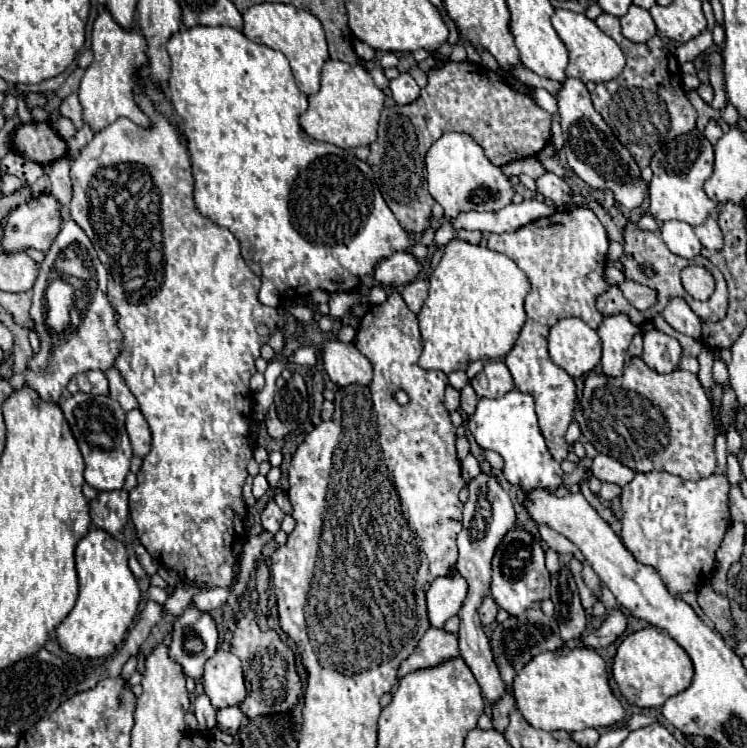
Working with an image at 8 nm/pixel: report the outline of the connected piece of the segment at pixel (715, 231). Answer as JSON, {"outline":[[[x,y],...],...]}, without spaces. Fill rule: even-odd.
{"outline":[[[711,217],[707,219],[703,225],[695,227],[695,235],[701,239],[701,243],[707,249],[721,249],[723,247],[723,239],[721,239],[721,229],[717,225],[717,221]]]}

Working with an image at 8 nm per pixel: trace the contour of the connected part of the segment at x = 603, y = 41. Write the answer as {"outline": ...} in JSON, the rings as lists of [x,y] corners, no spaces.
{"outline":[[[555,9],[551,23],[559,35],[559,39],[565,43],[567,51],[569,51],[569,67],[567,67],[567,77],[577,77],[585,83],[597,83],[597,81],[609,81],[615,79],[623,67],[625,67],[625,57],[619,49],[619,45],[605,35],[595,21],[591,21],[587,15],[583,13],[575,13],[575,11],[567,11],[567,9]]]}

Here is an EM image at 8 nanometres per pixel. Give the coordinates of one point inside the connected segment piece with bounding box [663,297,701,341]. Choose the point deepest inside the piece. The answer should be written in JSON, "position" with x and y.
{"position":[678,314]}

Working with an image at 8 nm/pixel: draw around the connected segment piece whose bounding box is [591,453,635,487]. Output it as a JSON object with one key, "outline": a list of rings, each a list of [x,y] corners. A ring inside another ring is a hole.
{"outline":[[[597,455],[593,459],[593,465],[591,465],[591,475],[597,477],[599,481],[607,481],[607,483],[617,483],[617,485],[627,485],[633,477],[635,477],[635,471],[617,463],[615,459],[609,459],[607,455]]]}

